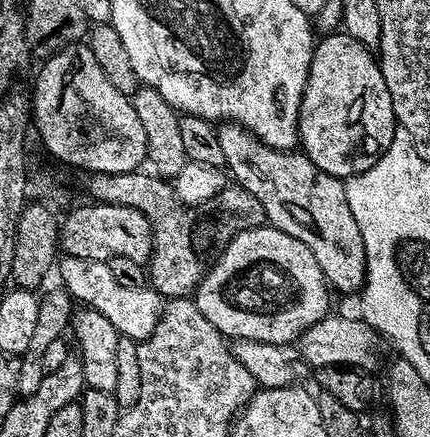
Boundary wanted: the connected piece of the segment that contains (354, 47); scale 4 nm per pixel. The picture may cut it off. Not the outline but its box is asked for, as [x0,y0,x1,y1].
[297,32,399,180]

